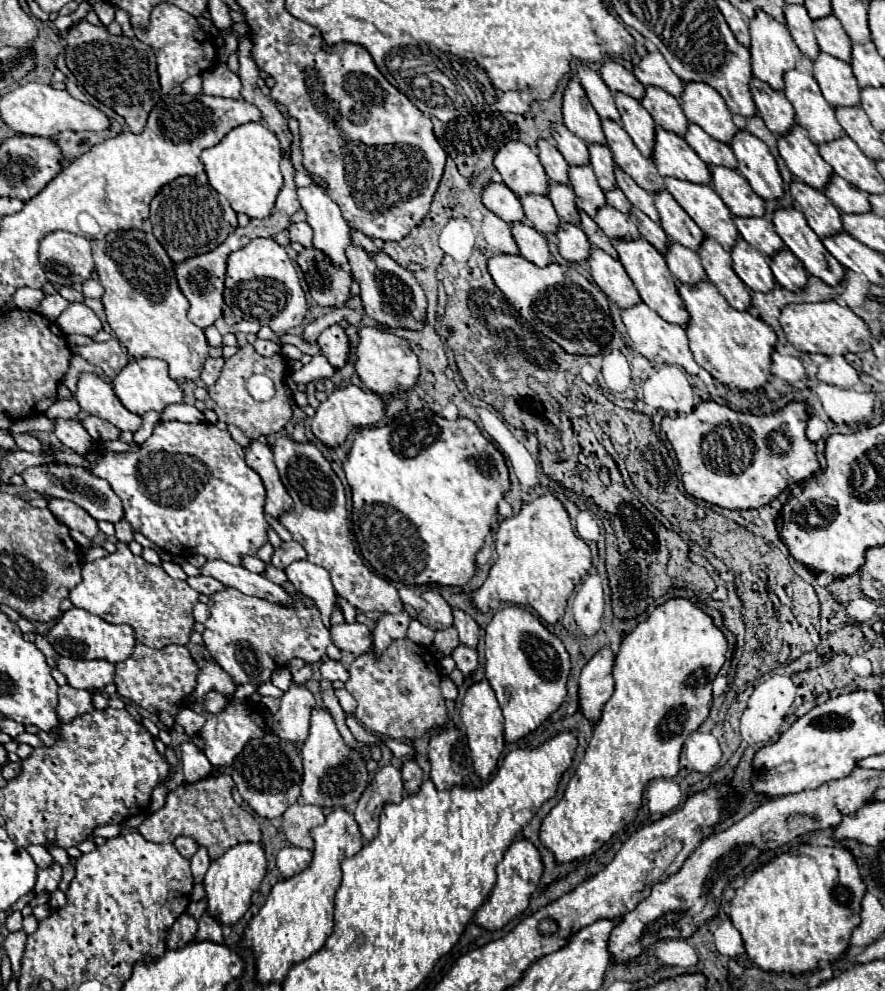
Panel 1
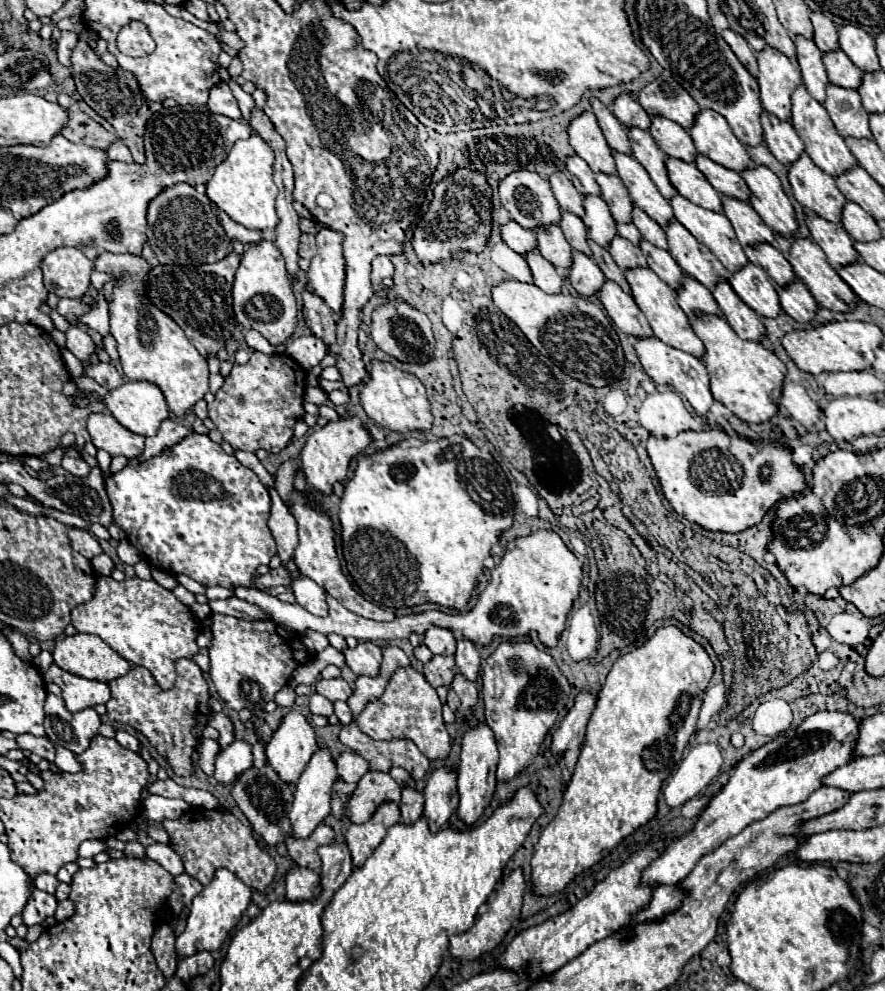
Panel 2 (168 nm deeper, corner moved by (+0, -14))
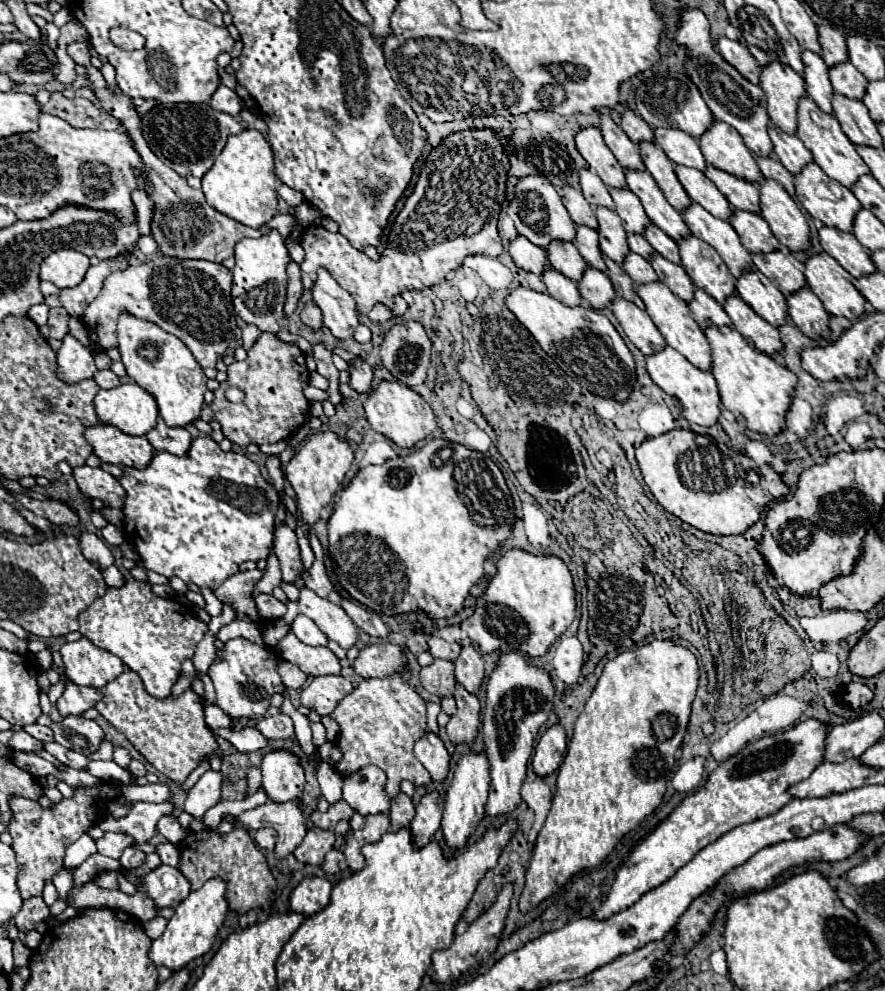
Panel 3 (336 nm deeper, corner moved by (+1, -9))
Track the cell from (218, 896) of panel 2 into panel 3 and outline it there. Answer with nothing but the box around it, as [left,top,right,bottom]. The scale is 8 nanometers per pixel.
[149,878,229,970]

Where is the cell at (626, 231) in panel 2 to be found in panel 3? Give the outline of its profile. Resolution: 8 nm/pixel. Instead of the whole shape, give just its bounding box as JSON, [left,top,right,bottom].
[627,232,653,258]

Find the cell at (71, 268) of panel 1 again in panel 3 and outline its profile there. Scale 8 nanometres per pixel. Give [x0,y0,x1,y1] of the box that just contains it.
[41,250,89,288]

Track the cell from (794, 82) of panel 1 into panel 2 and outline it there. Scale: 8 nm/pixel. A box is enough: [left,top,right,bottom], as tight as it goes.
[792,87,858,177]

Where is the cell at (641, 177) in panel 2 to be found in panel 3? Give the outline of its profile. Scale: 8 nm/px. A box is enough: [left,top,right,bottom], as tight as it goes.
[625,168,689,240]

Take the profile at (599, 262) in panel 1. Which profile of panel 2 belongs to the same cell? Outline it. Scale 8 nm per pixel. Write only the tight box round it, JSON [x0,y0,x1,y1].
[598,281,654,337]

